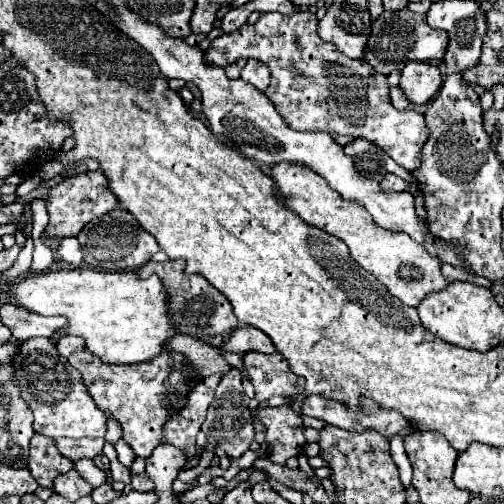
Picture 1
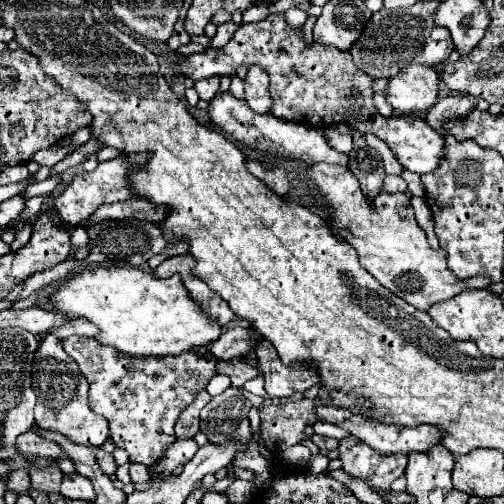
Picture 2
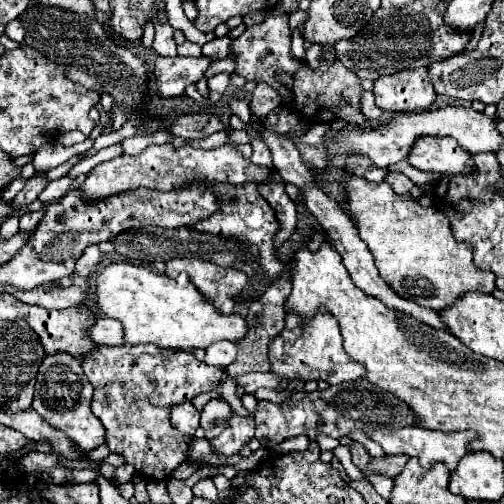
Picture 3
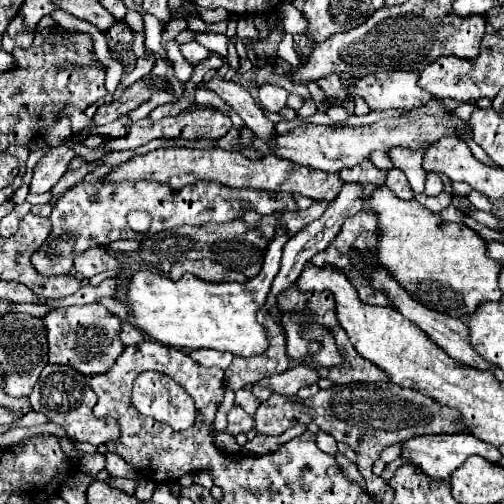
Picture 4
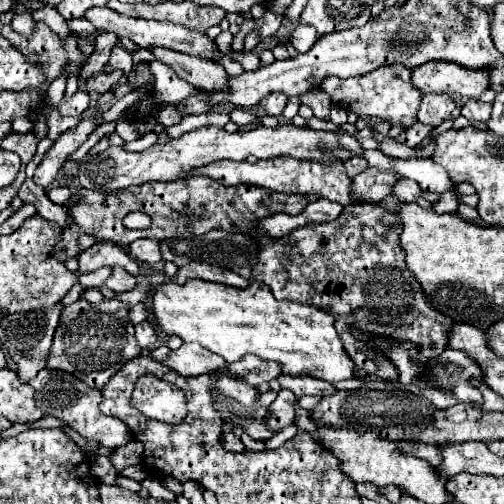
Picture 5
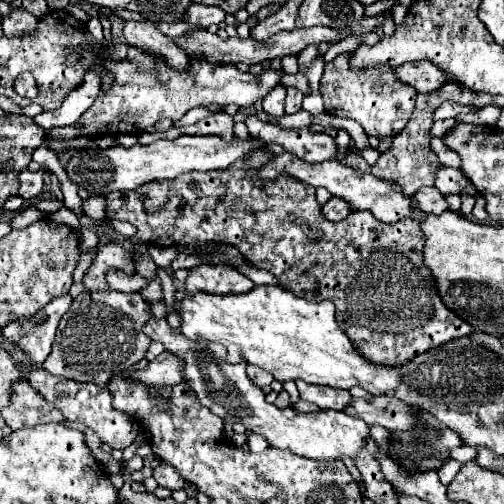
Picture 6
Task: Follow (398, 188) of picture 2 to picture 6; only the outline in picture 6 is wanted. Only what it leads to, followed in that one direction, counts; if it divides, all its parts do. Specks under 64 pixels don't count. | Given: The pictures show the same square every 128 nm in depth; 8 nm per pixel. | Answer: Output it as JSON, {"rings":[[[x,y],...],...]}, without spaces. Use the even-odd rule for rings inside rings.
{"rings":[[[420,188],[414,194],[414,202],[416,206],[424,212],[424,214],[442,214],[444,210],[448,210],[448,202],[444,200],[444,194],[438,188]]]}

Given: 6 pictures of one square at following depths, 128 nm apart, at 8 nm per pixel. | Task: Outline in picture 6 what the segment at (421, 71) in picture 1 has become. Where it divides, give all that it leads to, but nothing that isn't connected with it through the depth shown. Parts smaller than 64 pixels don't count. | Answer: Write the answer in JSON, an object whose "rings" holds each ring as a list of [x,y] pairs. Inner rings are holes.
{"rings":[[[340,54],[324,66],[320,94],[328,114],[356,120],[364,128],[366,136],[376,136],[378,140],[394,138],[404,130],[416,100],[416,90],[402,84],[392,70],[382,70],[382,64],[372,68],[348,68],[348,54]]]}

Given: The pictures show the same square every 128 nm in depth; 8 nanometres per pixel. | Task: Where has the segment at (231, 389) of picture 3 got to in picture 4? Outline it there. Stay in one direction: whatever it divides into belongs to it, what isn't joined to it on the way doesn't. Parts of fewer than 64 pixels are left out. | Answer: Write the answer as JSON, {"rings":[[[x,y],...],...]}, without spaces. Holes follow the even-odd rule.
{"rings":[[[242,388],[242,390],[238,390],[238,392],[236,392],[236,404],[240,404],[248,414],[252,414],[252,416],[254,416],[256,408],[260,406],[260,400],[252,394],[252,390]]]}

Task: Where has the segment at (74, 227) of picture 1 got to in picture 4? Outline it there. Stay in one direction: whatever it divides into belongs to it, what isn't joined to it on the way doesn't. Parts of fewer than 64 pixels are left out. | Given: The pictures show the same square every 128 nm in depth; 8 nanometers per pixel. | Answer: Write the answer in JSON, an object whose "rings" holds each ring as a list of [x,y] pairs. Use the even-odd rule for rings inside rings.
{"rings":[[[164,148],[154,150],[144,156],[136,156],[112,170],[104,178],[106,182],[122,182],[122,180],[156,180],[168,184],[172,190],[178,190],[186,184],[192,184],[196,180],[214,180],[228,188],[248,188],[238,184],[254,184],[256,190],[268,190],[268,192],[290,192],[290,194],[302,194],[312,200],[326,200],[332,202],[340,188],[342,180],[338,174],[328,174],[322,170],[314,170],[308,166],[292,164],[290,160],[282,160],[276,156],[262,156],[260,160],[252,162],[240,152],[228,152],[222,148],[210,148],[210,150],[188,150],[188,148]]]}

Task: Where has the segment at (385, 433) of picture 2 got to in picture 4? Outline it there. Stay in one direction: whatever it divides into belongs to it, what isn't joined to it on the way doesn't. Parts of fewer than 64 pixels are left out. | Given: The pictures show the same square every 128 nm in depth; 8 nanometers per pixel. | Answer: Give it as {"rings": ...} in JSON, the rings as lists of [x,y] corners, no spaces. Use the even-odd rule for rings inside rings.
{"rings":[[[452,434],[452,436],[416,436],[410,438],[406,442],[402,442],[404,450],[402,456],[412,462],[414,466],[418,466],[426,476],[434,478],[434,480],[448,480],[450,474],[460,468],[464,464],[466,458],[470,456],[482,456],[484,460],[492,462],[492,464],[500,464],[502,456],[498,452],[498,448],[494,448],[492,444],[486,444],[482,440],[478,440],[472,434]]]}

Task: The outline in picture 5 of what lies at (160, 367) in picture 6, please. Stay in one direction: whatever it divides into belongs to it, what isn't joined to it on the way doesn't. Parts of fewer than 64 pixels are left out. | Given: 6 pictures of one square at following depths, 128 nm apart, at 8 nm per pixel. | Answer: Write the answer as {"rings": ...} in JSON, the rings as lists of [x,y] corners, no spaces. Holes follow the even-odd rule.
{"rings":[[[182,344],[178,350],[172,350],[162,360],[162,364],[172,368],[180,376],[200,376],[226,366],[226,362],[220,356],[208,352],[200,344]]]}

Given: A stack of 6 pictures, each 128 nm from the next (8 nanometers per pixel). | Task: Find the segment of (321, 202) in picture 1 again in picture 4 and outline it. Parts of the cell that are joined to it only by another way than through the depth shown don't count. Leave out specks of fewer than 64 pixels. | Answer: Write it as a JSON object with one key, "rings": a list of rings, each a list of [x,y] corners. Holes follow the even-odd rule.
{"rings":[[[388,186],[374,190],[370,206],[380,224],[380,264],[414,300],[436,312],[462,318],[476,312],[480,304],[502,298],[498,288],[502,264],[486,256],[486,242],[474,230],[442,220],[440,214],[430,212],[416,200],[396,198]]]}

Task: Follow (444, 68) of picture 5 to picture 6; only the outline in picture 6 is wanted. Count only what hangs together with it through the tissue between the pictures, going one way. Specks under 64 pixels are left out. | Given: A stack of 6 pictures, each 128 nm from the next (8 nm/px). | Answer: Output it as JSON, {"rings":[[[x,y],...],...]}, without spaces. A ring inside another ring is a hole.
{"rings":[[[424,60],[420,64],[402,64],[394,68],[394,74],[400,82],[412,86],[416,92],[434,92],[446,82],[446,72],[442,72],[432,62]]]}

